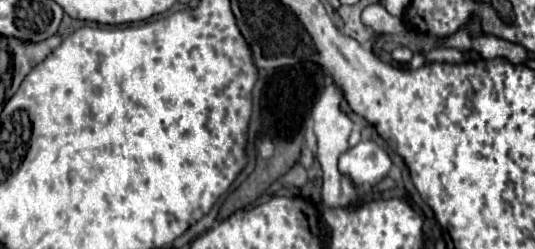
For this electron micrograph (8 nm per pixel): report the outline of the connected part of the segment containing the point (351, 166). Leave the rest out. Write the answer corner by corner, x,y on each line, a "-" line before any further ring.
358,142
356,146
348,148
340,160
338,160
338,170
354,184
378,184
390,170
392,162
386,154
384,148
380,148
376,142

